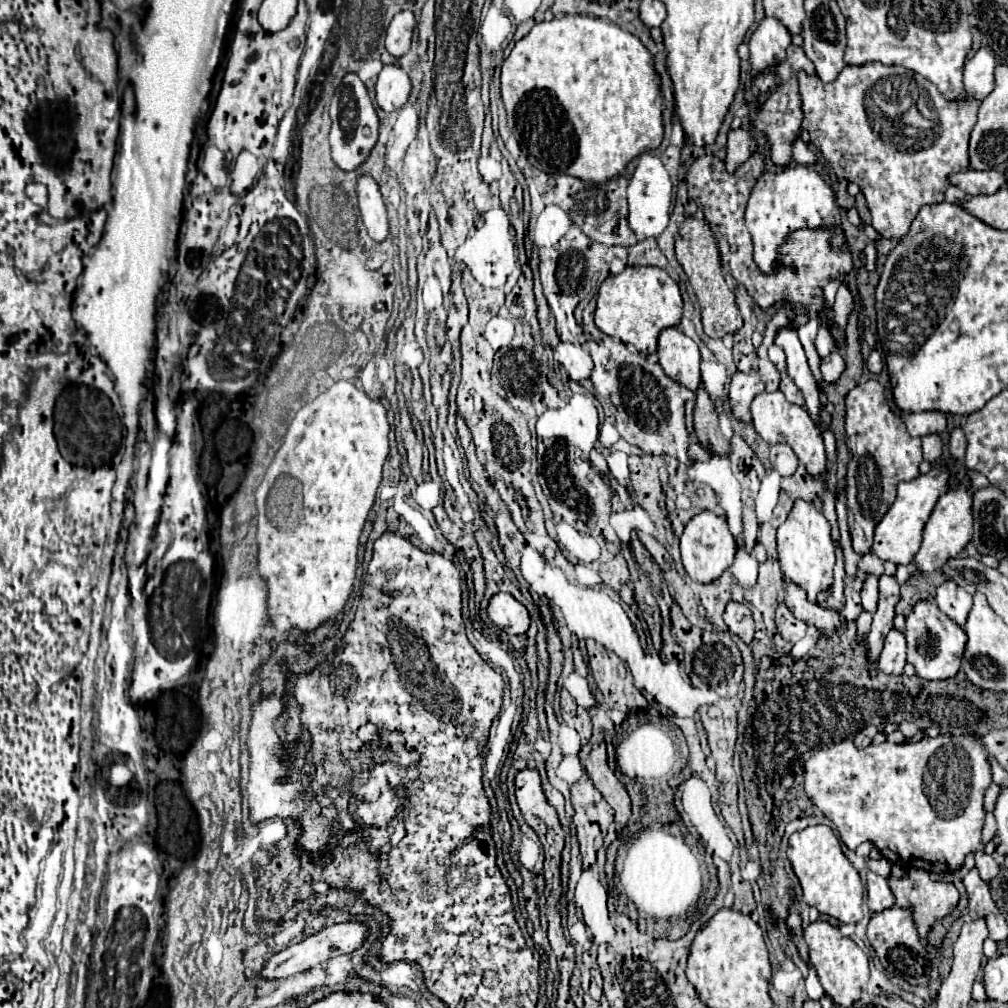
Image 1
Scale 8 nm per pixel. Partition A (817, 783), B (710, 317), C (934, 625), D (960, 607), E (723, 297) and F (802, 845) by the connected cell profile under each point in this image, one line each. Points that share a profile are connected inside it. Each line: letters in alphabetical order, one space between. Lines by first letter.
A
B E
C
D
F

